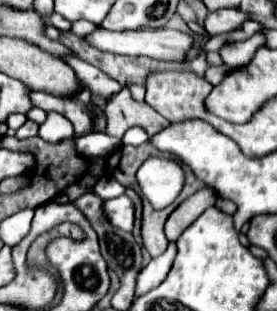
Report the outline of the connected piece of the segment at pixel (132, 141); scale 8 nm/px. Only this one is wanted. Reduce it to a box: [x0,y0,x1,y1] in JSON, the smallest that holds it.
[122,128,148,146]

